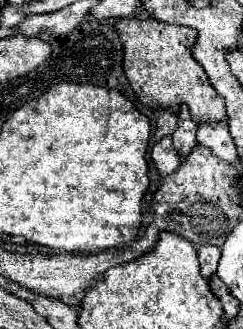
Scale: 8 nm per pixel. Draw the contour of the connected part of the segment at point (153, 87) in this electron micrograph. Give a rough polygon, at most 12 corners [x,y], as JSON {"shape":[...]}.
{"shape":[[119,18],[123,70],[145,106],[225,122],[193,58],[197,30]]}

